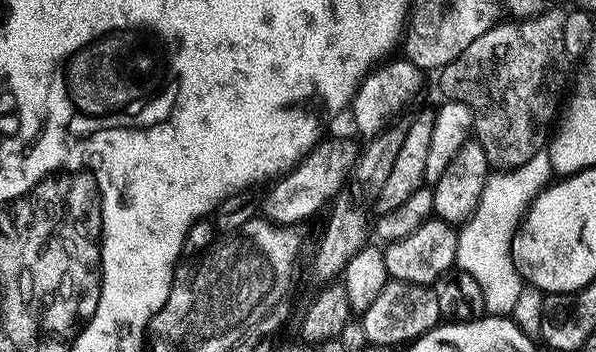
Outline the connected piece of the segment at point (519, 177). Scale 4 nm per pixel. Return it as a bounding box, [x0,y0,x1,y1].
[456,151,553,314]

